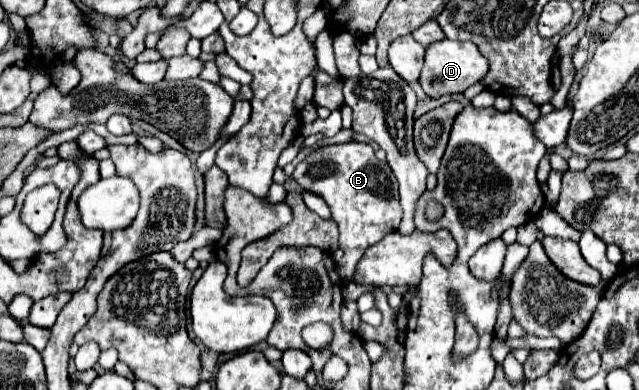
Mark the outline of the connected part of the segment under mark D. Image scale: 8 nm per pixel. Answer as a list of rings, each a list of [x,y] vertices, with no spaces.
[[[435,41],[425,51],[425,65],[419,77],[423,91],[429,97],[441,97],[451,93],[463,93],[467,87],[479,83],[479,79],[489,71],[487,59],[479,53],[479,49],[469,41]]]

